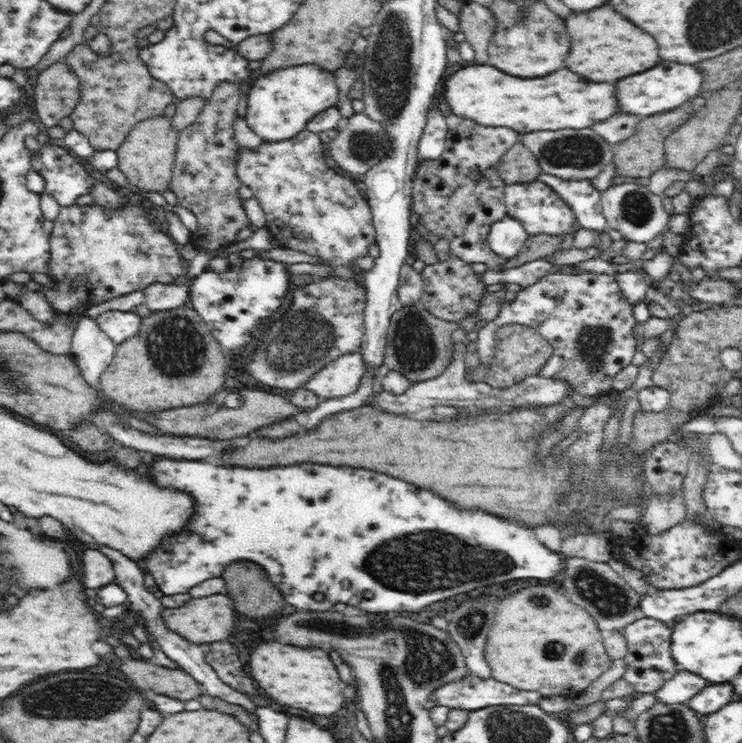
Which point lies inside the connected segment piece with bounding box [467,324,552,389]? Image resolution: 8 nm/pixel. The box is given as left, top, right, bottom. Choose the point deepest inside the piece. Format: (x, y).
(520, 351)

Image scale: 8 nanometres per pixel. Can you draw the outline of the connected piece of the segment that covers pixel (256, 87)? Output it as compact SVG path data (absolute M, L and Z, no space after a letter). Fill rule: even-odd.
M304 64L274 70L252 81L247 94L245 121L264 142L288 140L306 129L316 114L338 104L338 87L332 72L320 70L320 65Z

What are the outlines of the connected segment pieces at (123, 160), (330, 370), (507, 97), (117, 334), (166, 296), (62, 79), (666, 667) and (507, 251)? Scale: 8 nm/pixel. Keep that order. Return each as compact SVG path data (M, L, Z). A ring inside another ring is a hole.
M154 116L137 122L115 150L118 155L118 168L126 179L139 189L152 192L169 190L175 163L176 144L179 132L172 127L168 116Z
M361 351L339 356L318 374L314 374L302 387L320 396L321 400L342 398L356 392L366 374L366 364L363 363Z
M466 66L447 78L444 98L452 113L486 126L512 128L521 135L543 130L591 127L616 114L616 90L608 82L588 82L562 68L544 78L516 78L494 66Z
M110 310L95 319L97 325L117 345L132 336L138 335L142 318L132 312Z
M154 283L148 285L144 290L144 302L146 307L153 312L182 308L189 299L189 286L185 284L162 284Z
M58 60L41 70L34 90L34 115L48 128L58 126L64 117L71 117L80 100L80 79L70 71L68 63Z
M640 616L632 624L625 626L622 631L627 642L627 653L624 658L627 669L623 674L623 678L626 682L632 684L635 696L660 690L664 683L678 672L674 657L671 655L670 640L672 631L673 628L666 626L666 623L644 616Z
M510 216L491 224L488 234L490 249L502 258L514 258L522 248L529 234L525 228Z

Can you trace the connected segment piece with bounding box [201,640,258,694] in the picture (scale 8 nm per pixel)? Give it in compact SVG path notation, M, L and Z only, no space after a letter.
M227 640L218 642L208 642L201 645L204 657L218 673L219 679L228 686L235 688L238 692L246 694L258 694L254 688L254 680L244 674L244 664L238 658L238 652Z

